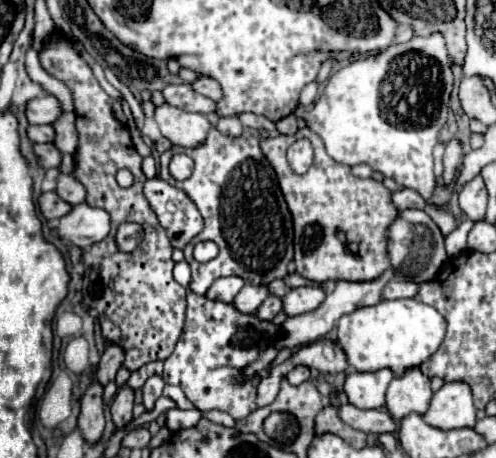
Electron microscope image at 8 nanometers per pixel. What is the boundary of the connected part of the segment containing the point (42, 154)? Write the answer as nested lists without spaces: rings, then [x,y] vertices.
[[[35,144],[35,152],[41,158],[43,168],[57,168],[61,166],[61,152],[55,144]]]

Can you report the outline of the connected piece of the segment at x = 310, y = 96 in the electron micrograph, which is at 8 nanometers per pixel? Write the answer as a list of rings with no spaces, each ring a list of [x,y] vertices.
[[[309,82],[309,84],[301,90],[301,106],[313,104],[315,98],[317,98],[317,90],[319,90],[319,84],[317,84],[317,82]]]

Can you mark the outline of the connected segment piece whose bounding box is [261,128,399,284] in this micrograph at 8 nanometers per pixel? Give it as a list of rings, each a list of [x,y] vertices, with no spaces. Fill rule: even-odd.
[[[299,128],[299,132],[295,136],[279,134],[275,138],[265,138],[265,140],[261,140],[261,150],[265,152],[265,156],[269,156],[269,162],[273,164],[273,168],[277,172],[279,186],[283,190],[287,206],[293,214],[295,266],[303,278],[309,278],[309,280],[319,282],[319,284],[323,284],[327,280],[375,280],[377,276],[381,276],[381,272],[385,272],[385,268],[391,266],[389,252],[387,252],[387,228],[397,218],[399,210],[393,206],[391,190],[387,190],[383,186],[383,182],[377,182],[373,178],[361,180],[361,178],[353,176],[349,166],[335,162],[325,152],[321,138],[315,132],[311,132],[309,128]],[[303,136],[311,140],[311,144],[315,148],[315,158],[313,158],[309,172],[299,176],[291,170],[285,152],[289,148],[289,142],[295,142],[297,138],[303,138]]]

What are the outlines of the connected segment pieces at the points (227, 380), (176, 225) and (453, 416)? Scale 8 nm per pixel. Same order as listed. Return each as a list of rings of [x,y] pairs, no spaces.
[[[191,294],[187,298],[185,328],[173,354],[165,360],[163,380],[179,386],[199,410],[221,410],[235,420],[247,418],[257,410],[255,398],[261,376],[255,374],[243,380],[243,368],[257,360],[259,354],[279,338],[283,338],[283,328],[271,320],[259,320],[257,314],[243,314],[233,304]]]
[[[151,178],[145,182],[145,196],[175,248],[183,250],[203,230],[203,216],[183,190]]]
[[[445,382],[431,400],[429,410],[423,414],[427,424],[441,430],[467,428],[477,422],[473,394],[465,382]]]

